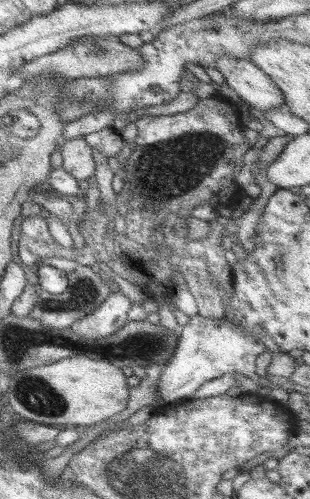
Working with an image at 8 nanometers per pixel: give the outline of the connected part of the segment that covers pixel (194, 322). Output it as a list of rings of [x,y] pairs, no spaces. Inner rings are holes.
[[[195,314],[188,318],[187,323],[177,331],[173,355],[167,360],[167,365],[163,367],[159,380],[156,381],[159,400],[156,410],[190,400],[205,381],[211,381],[221,375],[239,373],[249,379],[259,379],[255,374],[255,358],[266,349],[255,336],[242,333],[234,323],[229,323],[222,317],[209,319]]]

